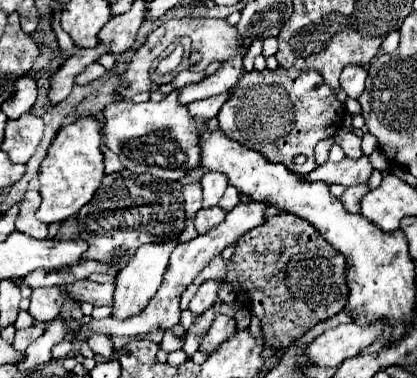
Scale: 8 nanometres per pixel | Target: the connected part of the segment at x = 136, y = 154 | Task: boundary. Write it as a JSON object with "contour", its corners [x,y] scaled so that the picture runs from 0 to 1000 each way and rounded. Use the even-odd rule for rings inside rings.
{"contour":[[[412,241],[388,267],[321,272],[312,262],[273,267],[245,294],[245,357],[293,437],[321,458],[360,458],[384,474],[427,479],[460,447],[480,442],[475,368],[499,325],[470,325],[451,288],[427,272],[427,246]]]}

